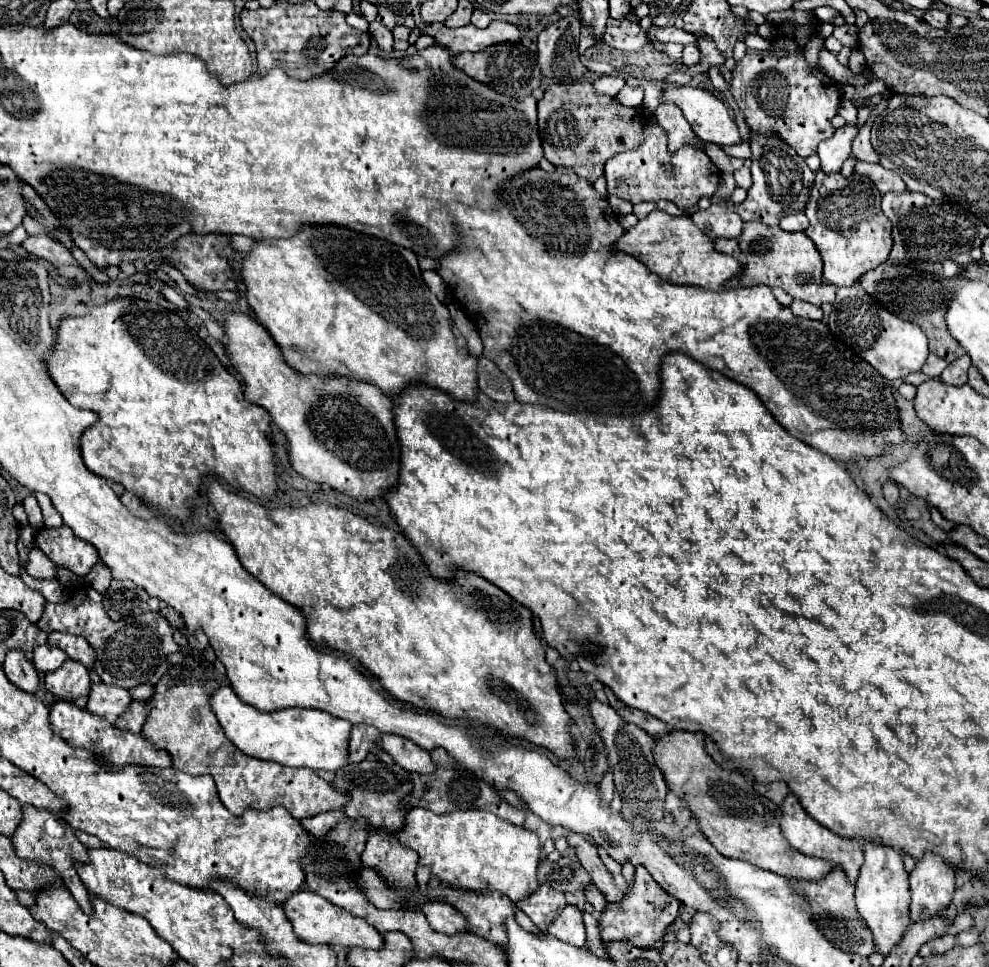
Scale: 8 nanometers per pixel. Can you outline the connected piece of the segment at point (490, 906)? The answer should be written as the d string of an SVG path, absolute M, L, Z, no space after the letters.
M431 880L429 884L429 894L433 898L439 898L447 904L453 904L455 908L459 908L459 912L463 912L463 916L467 918L469 922L469 930L497 946L505 946L507 944L507 932L505 932L505 922L507 918L515 918L517 914L517 906L507 898L503 896L501 892L487 892L487 894L475 894L475 892L461 892L461 890L455 890L455 888L449 888L449 886L443 886L439 884L437 880Z

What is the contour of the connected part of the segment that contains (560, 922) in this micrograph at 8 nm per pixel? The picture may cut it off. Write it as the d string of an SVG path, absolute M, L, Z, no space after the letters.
M565 906L559 918L549 924L547 932L561 942L567 942L571 946L583 948L585 944L585 924L583 924L583 914L579 912L577 906Z

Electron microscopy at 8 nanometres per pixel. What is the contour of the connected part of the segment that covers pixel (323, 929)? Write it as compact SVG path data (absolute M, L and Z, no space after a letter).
M299 890L293 896L289 896L283 902L285 914L293 924L295 934L309 942L309 944L339 944L339 946L361 946L361 948L373 948L379 950L383 948L383 934L375 932L375 928L371 928L365 920L359 920L357 916L351 916L351 912L331 904L329 900L323 900L319 894L311 892L311 890Z

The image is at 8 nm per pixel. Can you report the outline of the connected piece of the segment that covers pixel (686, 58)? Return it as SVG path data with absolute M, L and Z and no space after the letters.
M685 46L683 50L683 64L685 66L695 66L701 60L701 52L697 50L697 46Z

